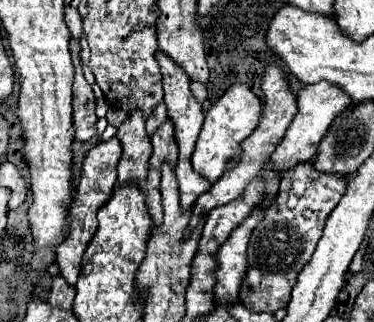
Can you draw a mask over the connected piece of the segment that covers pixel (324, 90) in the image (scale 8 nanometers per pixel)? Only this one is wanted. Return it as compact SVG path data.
M317 82L317 84L305 84L299 94L297 94L297 108L299 114L293 118L291 126L285 132L285 138L279 142L279 146L275 148L275 152L271 154L271 158L265 160L265 170L273 170L279 178L283 178L283 174L291 168L295 168L297 164L309 162L313 158L313 154L317 152L317 144L321 142L325 130L331 126L333 118L349 108L353 104L353 100L349 98L349 94L343 88L337 88L335 84L329 82Z

